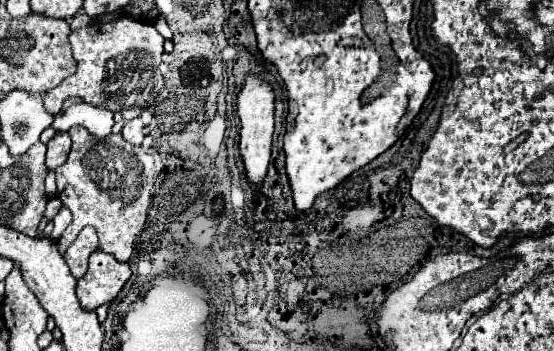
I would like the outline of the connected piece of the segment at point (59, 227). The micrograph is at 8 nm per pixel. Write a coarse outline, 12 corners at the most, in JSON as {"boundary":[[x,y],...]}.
{"boundary":[[66,206],[54,216],[54,230],[50,238],[58,240],[72,220]]}

